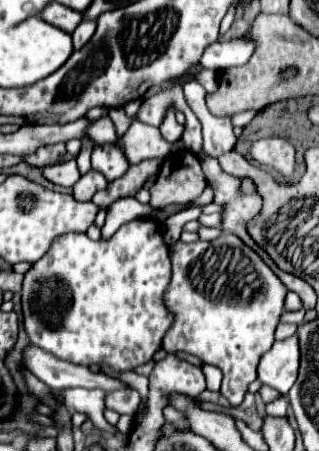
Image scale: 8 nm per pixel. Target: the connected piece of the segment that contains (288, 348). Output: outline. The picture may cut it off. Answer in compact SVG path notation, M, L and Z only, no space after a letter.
M297 336L275 342L273 348L261 356L261 362L257 368L259 380L263 384L279 390L283 396L295 384L297 372L299 372L299 340L297 340Z

